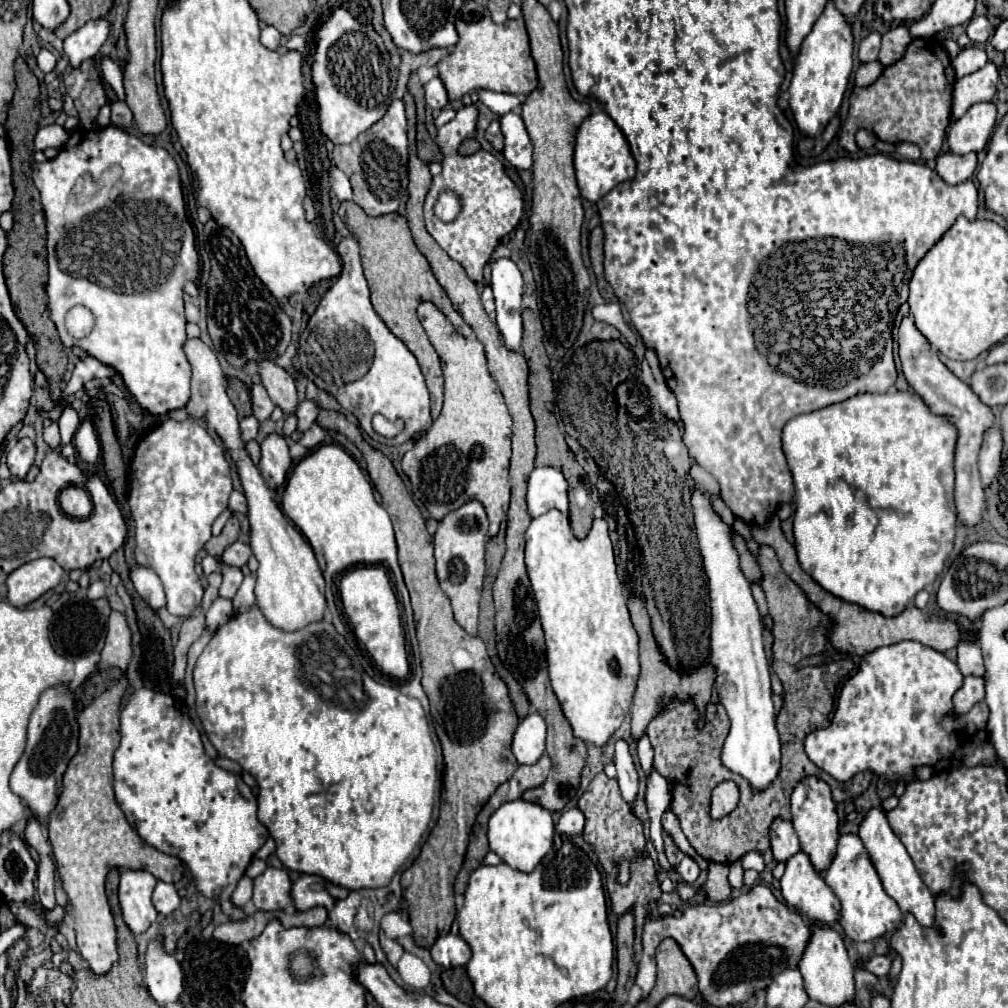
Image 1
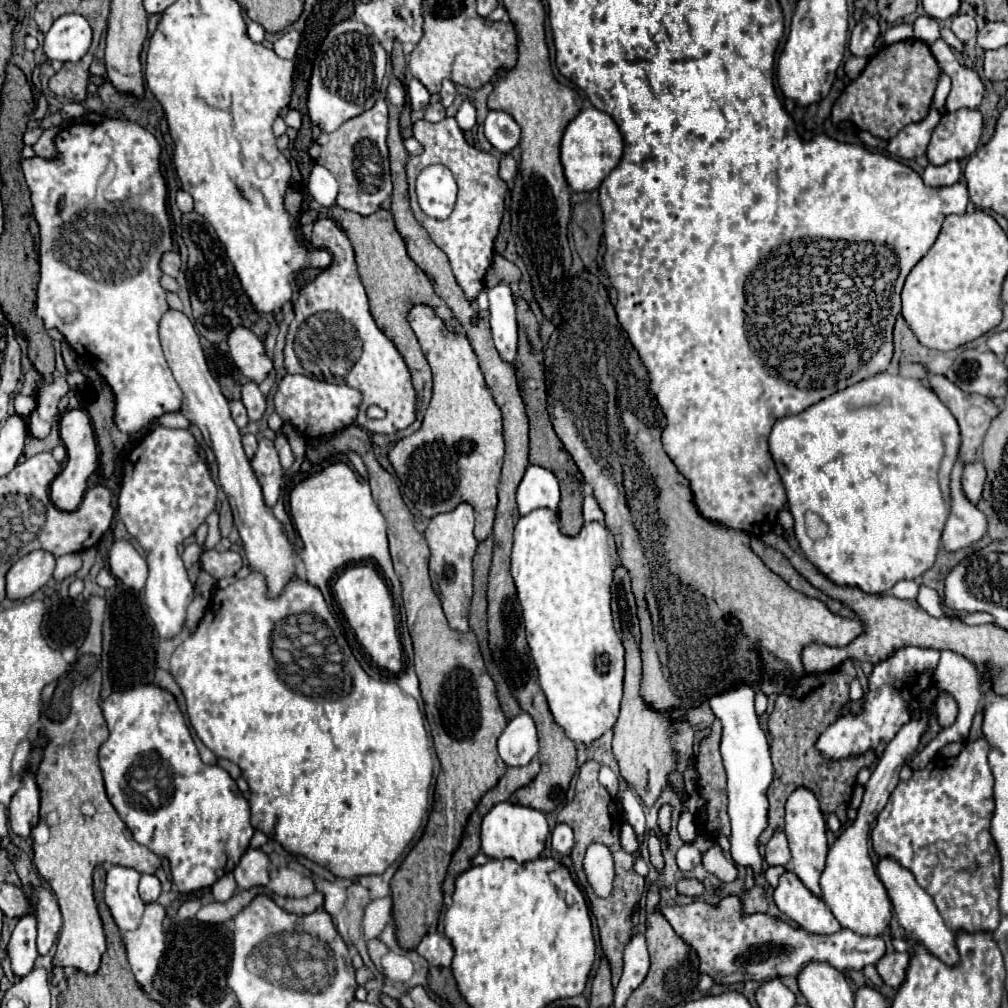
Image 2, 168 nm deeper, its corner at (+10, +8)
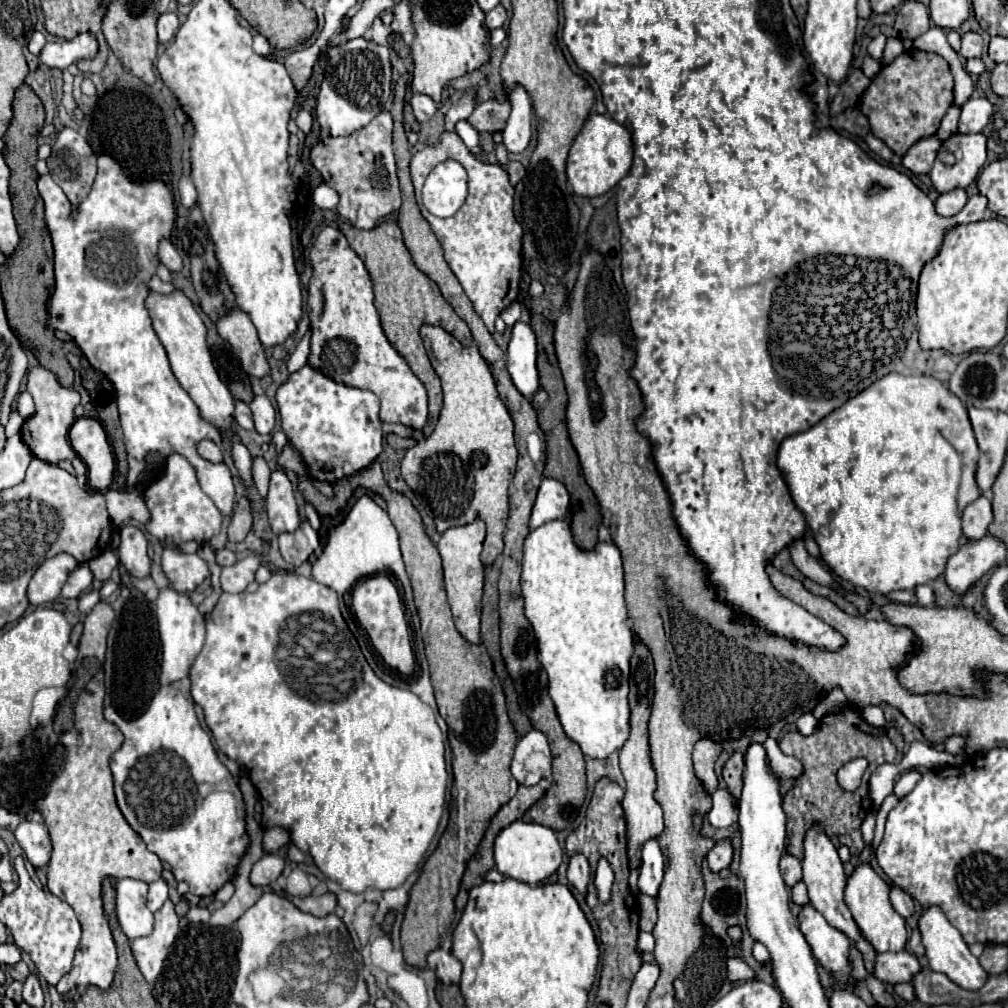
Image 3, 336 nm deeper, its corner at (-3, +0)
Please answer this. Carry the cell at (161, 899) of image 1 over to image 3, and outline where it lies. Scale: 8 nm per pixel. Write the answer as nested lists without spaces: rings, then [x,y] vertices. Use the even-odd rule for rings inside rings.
[[[160,878],[156,882],[150,884],[150,890],[148,890],[148,908],[152,912],[160,910],[162,904],[168,900],[168,884]]]

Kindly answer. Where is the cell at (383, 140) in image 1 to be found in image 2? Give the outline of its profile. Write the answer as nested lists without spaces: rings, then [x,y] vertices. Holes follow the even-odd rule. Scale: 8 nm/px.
[[[377,100],[369,112],[345,122],[337,132],[321,134],[309,148],[313,160],[331,170],[339,182],[337,206],[369,216],[379,210],[381,202],[391,194],[389,150],[387,150],[387,100]]]

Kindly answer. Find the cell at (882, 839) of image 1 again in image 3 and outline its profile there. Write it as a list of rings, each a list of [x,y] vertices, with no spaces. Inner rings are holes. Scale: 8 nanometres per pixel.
[[[930,906],[928,910],[922,912],[922,916],[918,920],[918,928],[922,932],[922,942],[926,946],[928,966],[932,970],[950,976],[950,980],[954,980],[954,984],[958,984],[960,988],[966,988],[966,990],[972,990],[972,992],[982,988],[982,984],[988,980],[988,974],[980,966],[978,958],[972,956],[972,952],[968,950],[960,932],[948,922],[948,918],[944,916],[944,912],[938,906]]]

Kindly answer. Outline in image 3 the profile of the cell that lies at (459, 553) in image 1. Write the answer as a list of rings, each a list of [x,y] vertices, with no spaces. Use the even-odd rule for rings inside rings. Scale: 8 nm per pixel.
[[[476,518],[472,524],[448,528],[438,542],[454,624],[458,632],[472,644],[480,642],[480,602],[482,602],[482,584],[484,584],[484,566],[480,562],[480,552],[482,552],[484,536],[486,536],[486,526],[482,520]]]

